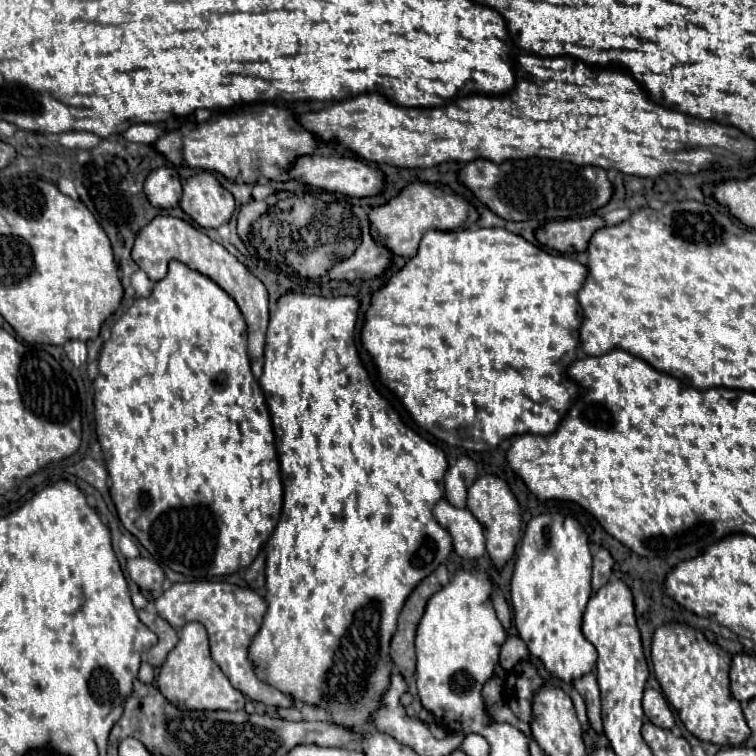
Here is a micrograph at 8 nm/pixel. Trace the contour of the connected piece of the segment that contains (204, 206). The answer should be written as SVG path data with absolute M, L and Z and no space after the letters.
M198 173L184 183L180 207L200 227L218 229L234 213L234 197L212 173Z

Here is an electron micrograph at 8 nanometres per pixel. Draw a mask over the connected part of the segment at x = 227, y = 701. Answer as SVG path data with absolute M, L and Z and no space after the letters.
M186 623L180 631L180 641L168 653L158 673L160 693L178 709L198 711L240 711L244 709L244 695L234 689L222 669L212 661L208 649L208 633L200 623Z

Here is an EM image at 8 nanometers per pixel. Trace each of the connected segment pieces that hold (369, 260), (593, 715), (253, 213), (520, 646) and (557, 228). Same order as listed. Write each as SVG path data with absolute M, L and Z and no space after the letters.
M354 207L354 213L360 219L362 243L356 247L356 251L348 259L336 263L328 271L328 279L348 282L368 281L372 277L380 277L390 263L390 251L376 245L374 239L370 237L370 225L368 225L366 213L360 207Z
M590 671L588 675L584 675L582 679L574 681L574 689L582 695L584 703L586 703L586 711L588 711L588 719L592 729L602 735L602 717L600 717L600 689L596 683L596 673Z
M250 201L250 203L246 203L246 205L242 205L240 207L240 211L237 219L237 233L241 240L245 243L248 240L248 245L245 245L248 251L256 255L256 249L251 245L248 238L248 229L250 229L250 225L252 225L252 221L254 219L258 219L264 211L266 211L266 201Z
M510 633L502 645L502 651L500 651L500 665L506 671L510 671L518 661L524 661L524 659L528 659L526 643L516 633Z
M598 215L582 219L556 219L548 221L544 227L536 229L536 239L540 245L556 249L560 253L586 251L586 245L596 229L604 227L604 219Z

